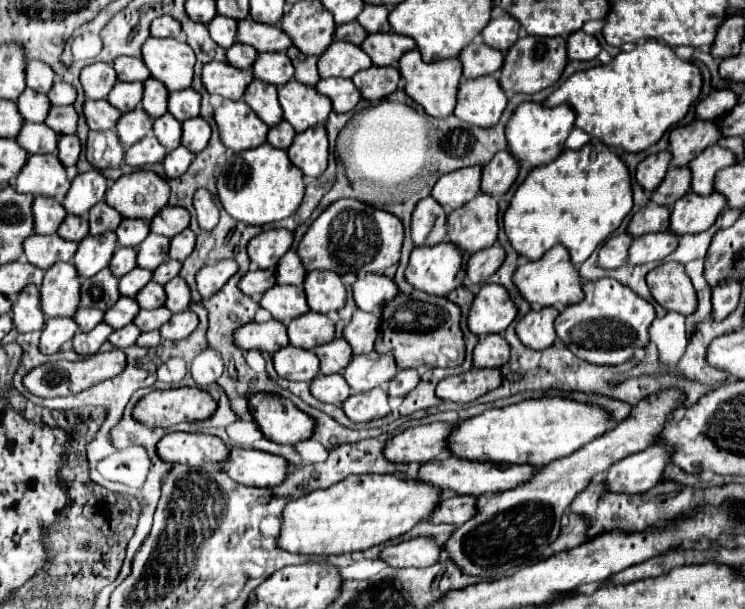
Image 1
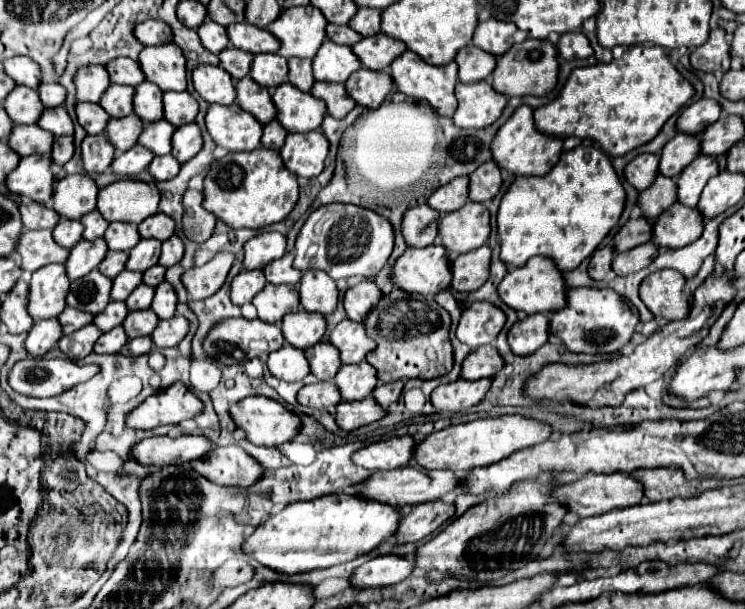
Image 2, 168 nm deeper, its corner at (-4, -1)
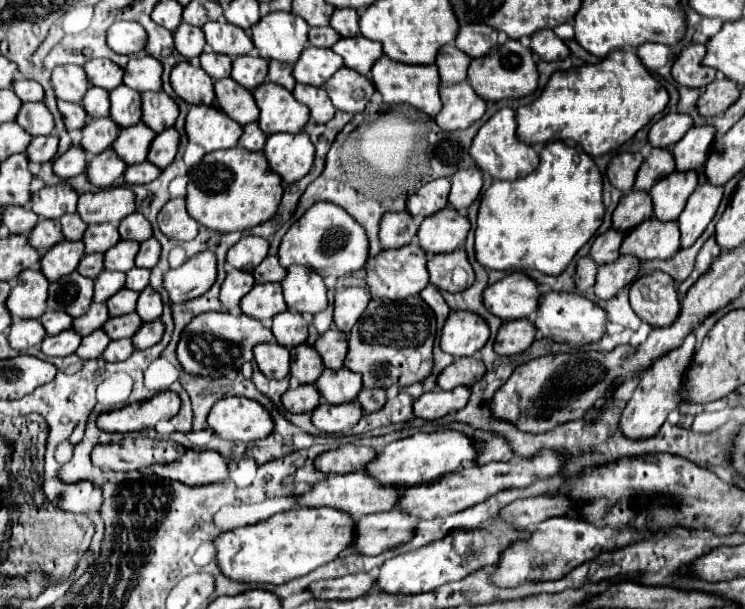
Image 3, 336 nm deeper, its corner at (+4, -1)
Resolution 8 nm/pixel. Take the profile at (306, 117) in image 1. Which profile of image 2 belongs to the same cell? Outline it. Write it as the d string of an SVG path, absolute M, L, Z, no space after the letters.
M284 82L276 86L272 100L278 108L278 122L288 132L312 132L320 130L326 116L326 102L318 100L310 92L294 88L294 84Z

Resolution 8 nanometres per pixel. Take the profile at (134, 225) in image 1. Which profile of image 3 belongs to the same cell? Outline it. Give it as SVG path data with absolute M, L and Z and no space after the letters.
M90 224L82 236L84 242L84 252L92 254L92 252L106 252L108 248L112 248L116 242L120 240L118 230L114 224Z

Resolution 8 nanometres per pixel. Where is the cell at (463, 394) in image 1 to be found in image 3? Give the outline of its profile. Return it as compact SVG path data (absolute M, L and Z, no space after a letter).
M454 388L450 392L432 390L432 392L422 394L418 400L414 400L412 410L414 410L416 418L436 420L436 418L442 418L446 414L462 410L466 406L468 398L470 398L468 388Z

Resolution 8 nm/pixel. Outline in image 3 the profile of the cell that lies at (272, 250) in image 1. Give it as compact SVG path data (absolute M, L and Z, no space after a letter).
M244 236L240 238L226 254L226 262L244 272L252 272L268 254L268 242L264 238L256 236Z

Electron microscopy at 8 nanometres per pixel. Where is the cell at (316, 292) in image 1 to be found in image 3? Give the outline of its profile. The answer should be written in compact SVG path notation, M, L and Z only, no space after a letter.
M290 266L282 280L282 290L288 308L300 314L316 314L328 306L322 276L306 266Z

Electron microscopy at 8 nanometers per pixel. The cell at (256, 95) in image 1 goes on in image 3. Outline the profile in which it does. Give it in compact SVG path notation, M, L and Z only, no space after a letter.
M222 78L214 82L214 92L218 108L238 124L246 126L258 120L258 108L252 92L236 84L232 78Z

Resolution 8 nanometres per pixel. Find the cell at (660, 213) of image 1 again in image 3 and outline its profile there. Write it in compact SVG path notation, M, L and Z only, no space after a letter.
M608 230L606 234L598 236L594 242L592 242L592 248L590 248L590 258L602 266L602 264L610 264L618 258L618 248L622 244L622 232L616 232L616 230Z

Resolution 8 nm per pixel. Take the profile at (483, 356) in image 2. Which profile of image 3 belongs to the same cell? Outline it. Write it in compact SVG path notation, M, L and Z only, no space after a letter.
M476 356L470 358L456 358L448 368L444 368L438 378L436 378L436 386L440 390L452 390L456 386L472 386L474 382L478 382L484 376L486 368L484 362Z

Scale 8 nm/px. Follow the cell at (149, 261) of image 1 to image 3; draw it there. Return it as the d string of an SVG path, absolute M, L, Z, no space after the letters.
M120 240L114 248L104 252L104 268L134 268L134 258L138 254L138 242Z

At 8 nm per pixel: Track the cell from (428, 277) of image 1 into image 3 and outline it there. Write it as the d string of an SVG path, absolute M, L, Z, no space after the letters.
M416 240L396 250L382 250L378 256L368 258L366 262L366 286L372 296L388 298L388 300L402 300L406 296L416 296L428 284L428 270L426 270L426 254L418 246Z

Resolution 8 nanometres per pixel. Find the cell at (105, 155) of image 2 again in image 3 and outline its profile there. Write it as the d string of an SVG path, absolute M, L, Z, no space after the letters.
M70 146L68 152L64 152L62 156L58 156L52 164L52 172L62 178L62 180L68 180L72 176L78 176L84 172L86 168L86 154L80 146Z

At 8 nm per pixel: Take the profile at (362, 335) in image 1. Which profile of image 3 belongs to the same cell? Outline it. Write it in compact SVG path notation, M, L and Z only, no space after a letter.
M330 328L322 336L318 336L314 348L322 356L322 362L330 370L338 370L344 366L344 358L348 352L348 338L344 332L338 332L336 328Z

